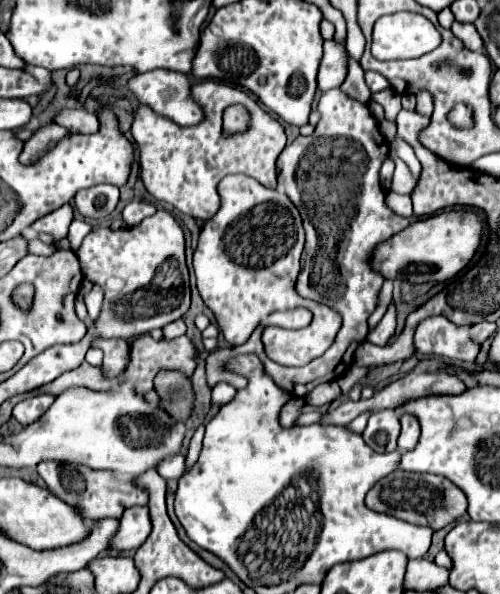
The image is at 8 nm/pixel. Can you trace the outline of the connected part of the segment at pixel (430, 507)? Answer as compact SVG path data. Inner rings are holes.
M394 471L388 477L380 479L376 487L372 487L372 491L366 495L366 505L378 513L386 513L414 525L426 525L432 531L440 531L466 513L468 499L464 491L446 477L430 473Z

